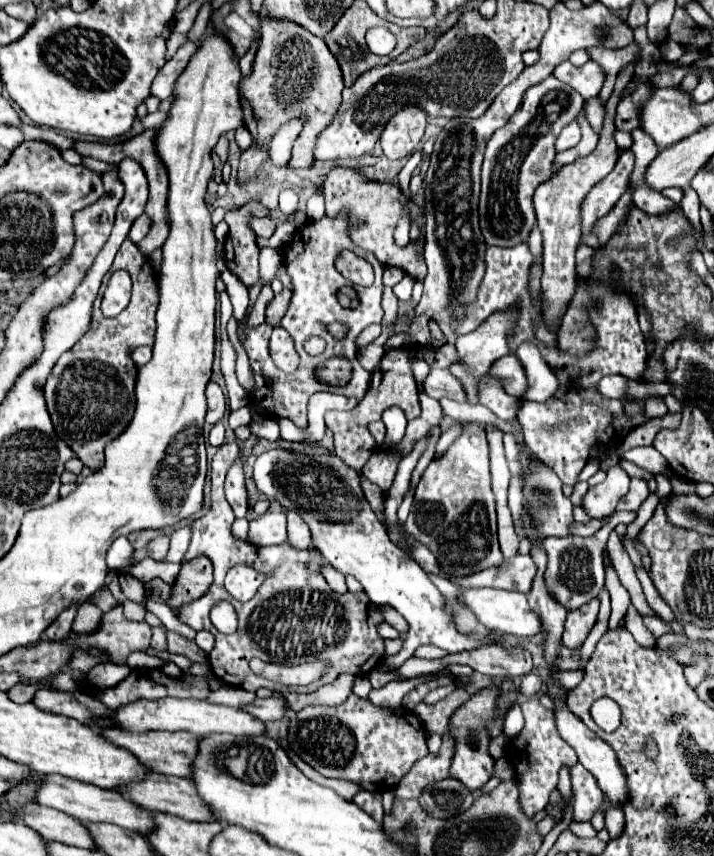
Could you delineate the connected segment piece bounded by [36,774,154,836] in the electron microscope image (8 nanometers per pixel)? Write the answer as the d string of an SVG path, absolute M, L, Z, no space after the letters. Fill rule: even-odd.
M50 774L44 776L38 786L36 786L36 802L42 806L50 806L56 808L64 814L70 814L74 818L78 818L80 822L110 822L140 834L148 834L154 824L152 824L152 812L142 810L140 806L136 806L134 802L130 802L126 796L114 792L114 790L104 790L98 788L94 784L84 784L78 780L70 780L70 778L62 778L60 774Z

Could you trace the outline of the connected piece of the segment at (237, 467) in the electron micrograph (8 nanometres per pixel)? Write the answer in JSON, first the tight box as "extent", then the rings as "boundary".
{"extent":[224,452,248,518],"boundary":[[[242,452],[238,454],[238,462],[234,462],[234,466],[228,470],[224,488],[226,488],[226,500],[234,508],[234,516],[244,518],[246,510],[248,510],[248,500],[246,500],[246,486],[244,486],[244,458],[242,458]]]}

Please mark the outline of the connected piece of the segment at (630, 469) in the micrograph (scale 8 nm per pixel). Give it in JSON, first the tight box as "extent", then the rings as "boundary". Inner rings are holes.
{"extent":[620,460,656,492],"boundary":[[[620,460],[620,466],[628,472],[628,476],[642,476],[642,478],[646,478],[648,482],[650,482],[650,492],[654,492],[656,490],[656,482],[654,482],[654,478],[646,472],[646,470],[642,470],[642,468],[638,468],[638,466],[634,466],[632,462],[626,462],[626,460]]]}

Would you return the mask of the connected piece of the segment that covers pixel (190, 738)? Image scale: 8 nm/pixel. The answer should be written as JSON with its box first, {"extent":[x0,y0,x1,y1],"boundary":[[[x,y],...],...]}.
{"extent":[100,728,198,776],"boundary":[[[106,728],[106,730],[100,730],[100,732],[108,742],[114,742],[116,746],[130,750],[152,772],[162,772],[162,774],[172,774],[172,776],[188,776],[190,768],[192,768],[190,764],[194,762],[194,756],[198,752],[198,736],[186,734],[186,732],[134,734],[134,732],[124,732],[124,730],[118,730],[118,728]]]}

